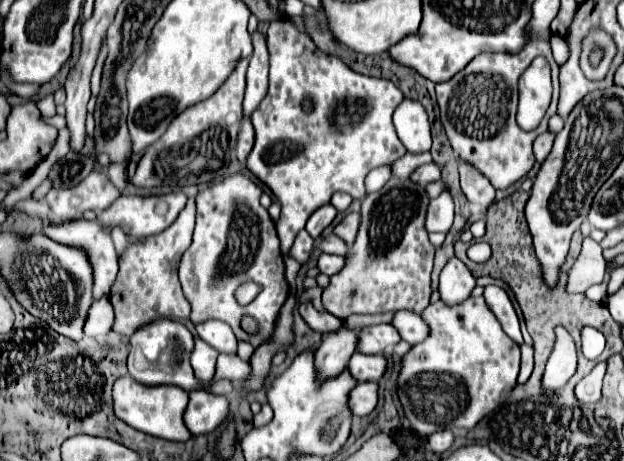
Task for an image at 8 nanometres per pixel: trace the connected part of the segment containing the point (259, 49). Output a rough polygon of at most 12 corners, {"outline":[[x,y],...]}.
{"outline":[[255,30],[247,70],[243,114],[265,98],[269,52],[265,36]]}

